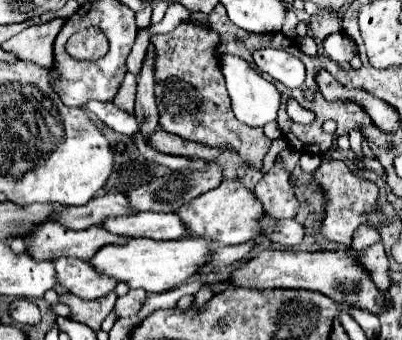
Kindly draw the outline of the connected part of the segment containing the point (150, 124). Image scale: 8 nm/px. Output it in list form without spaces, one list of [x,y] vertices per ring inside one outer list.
[[[150,45],[146,51],[142,71],[136,77],[136,111],[140,113],[140,117],[144,117],[144,129],[142,129],[144,135],[154,133],[154,129],[158,127],[158,109],[154,101],[154,85],[156,85],[154,59],[156,59],[156,51],[154,45]]]

